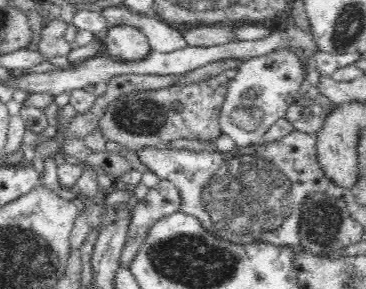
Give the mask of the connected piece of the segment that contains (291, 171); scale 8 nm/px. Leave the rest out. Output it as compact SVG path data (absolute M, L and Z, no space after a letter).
M293 131L286 137L281 137L275 142L259 143L254 146L245 148L237 148L231 152L221 153L218 150L213 153L203 153L201 151L174 151L173 149L163 149L149 147L149 149L143 149L141 153L138 153L139 161L141 164L145 164L150 171L153 171L160 180L168 180L171 184L177 187L181 196L181 205L179 205L179 212L193 216L201 222L203 228L208 233L215 235L221 239L225 239L234 245L253 245L253 243L269 243L283 249L297 249L300 247L300 221L302 214L302 205L311 193L325 193L327 197L331 198L343 198L344 193L347 191L343 187L337 185L333 180L329 179L321 165L319 164L319 157L317 154L317 139L316 135L311 133L304 133L301 131Z

